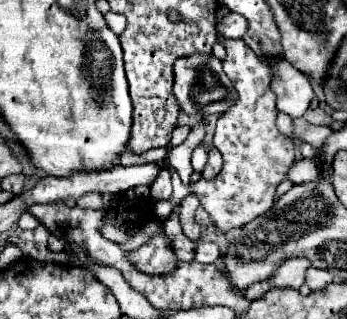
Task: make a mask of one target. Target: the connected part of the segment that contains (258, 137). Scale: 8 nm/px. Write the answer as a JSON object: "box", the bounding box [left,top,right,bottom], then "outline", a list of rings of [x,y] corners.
{"box":[154,40,296,232],"outline":[[[224,40],[224,48],[226,56],[222,60],[222,68],[238,92],[234,104],[220,114],[216,124],[218,128],[212,138],[212,144],[224,156],[224,166],[214,180],[198,180],[188,186],[181,183],[176,172],[171,173],[172,198],[160,200],[154,207],[154,215],[166,219],[174,205],[179,204],[189,193],[196,194],[208,212],[210,222],[220,232],[240,228],[268,212],[268,208],[274,204],[276,186],[286,178],[286,172],[296,154],[292,138],[280,134],[276,128],[274,90],[270,88],[272,68],[266,62],[260,62],[256,54],[244,44],[244,40]]]}

